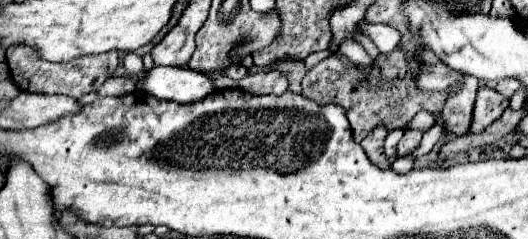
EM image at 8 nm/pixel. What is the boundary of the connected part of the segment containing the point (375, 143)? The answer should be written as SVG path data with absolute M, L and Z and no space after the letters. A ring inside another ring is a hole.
M376 126L360 144L366 152L366 156L370 158L372 164L376 164L378 168L388 168L390 162L388 158L384 156L384 138L386 138L388 130L384 126Z

